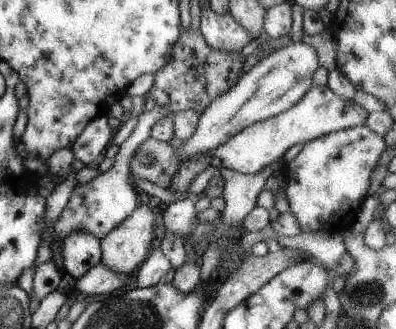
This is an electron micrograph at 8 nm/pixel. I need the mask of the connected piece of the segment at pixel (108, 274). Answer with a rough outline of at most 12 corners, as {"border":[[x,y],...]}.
{"border":[[105,264],[76,279],[85,297],[103,296],[127,282]]}

